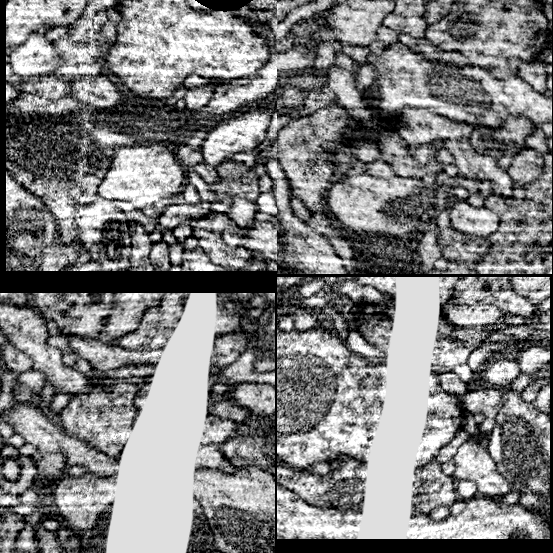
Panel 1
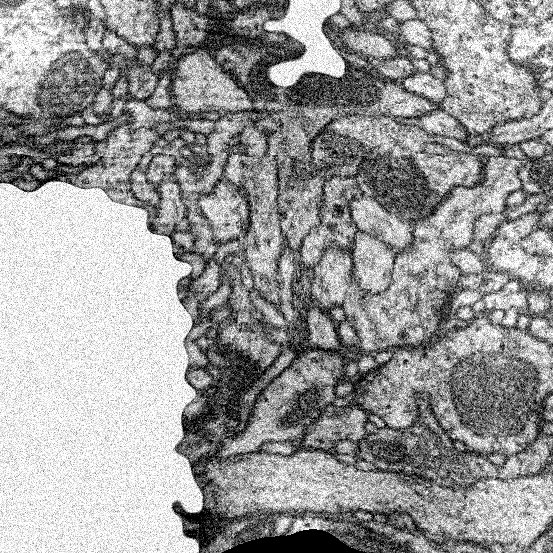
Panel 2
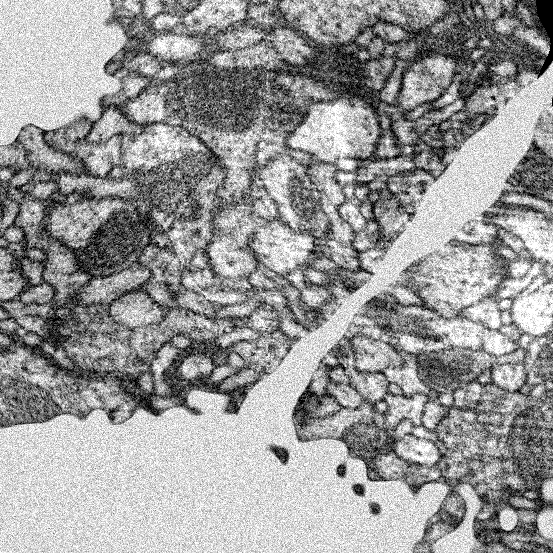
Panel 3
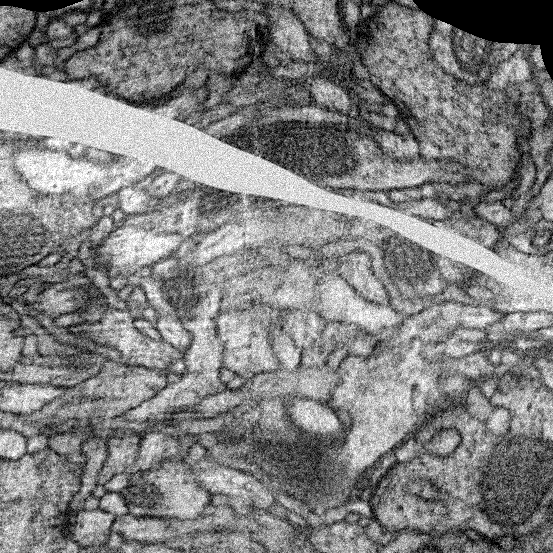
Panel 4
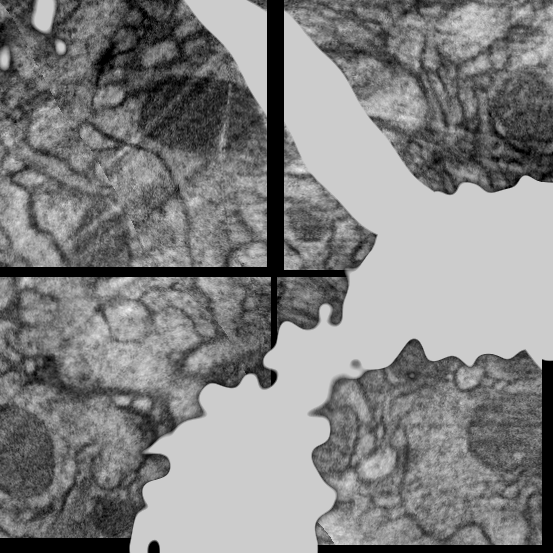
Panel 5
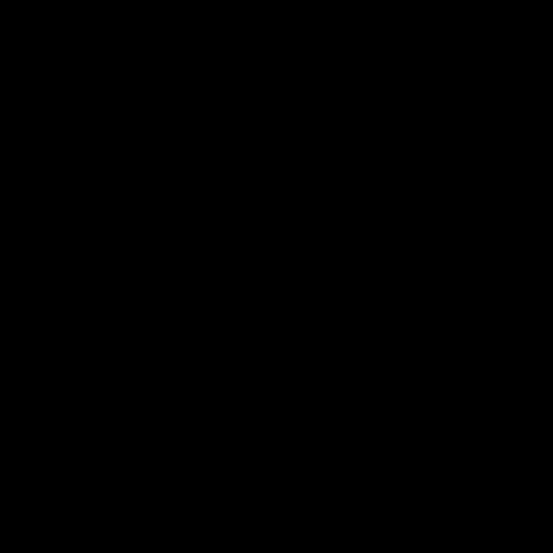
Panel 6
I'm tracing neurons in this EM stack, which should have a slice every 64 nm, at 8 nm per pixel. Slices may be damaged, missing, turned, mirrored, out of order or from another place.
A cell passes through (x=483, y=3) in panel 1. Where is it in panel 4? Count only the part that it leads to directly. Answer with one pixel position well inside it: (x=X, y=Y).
(x=115, y=331)

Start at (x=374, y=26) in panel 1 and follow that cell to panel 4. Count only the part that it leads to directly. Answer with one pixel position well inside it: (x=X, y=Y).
(x=250, y=336)

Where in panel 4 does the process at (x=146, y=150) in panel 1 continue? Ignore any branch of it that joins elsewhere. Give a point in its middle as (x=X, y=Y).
(x=125, y=250)

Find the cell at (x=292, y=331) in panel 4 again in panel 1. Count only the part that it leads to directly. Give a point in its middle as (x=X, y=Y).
(x=11, y=245)

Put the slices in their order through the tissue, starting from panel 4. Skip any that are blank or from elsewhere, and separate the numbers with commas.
4, 5, 2, 3, 1

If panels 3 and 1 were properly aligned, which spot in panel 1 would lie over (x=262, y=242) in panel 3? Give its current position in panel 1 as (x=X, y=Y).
(x=339, y=20)

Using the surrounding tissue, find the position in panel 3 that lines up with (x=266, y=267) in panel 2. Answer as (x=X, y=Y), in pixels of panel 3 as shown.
(x=230, y=289)

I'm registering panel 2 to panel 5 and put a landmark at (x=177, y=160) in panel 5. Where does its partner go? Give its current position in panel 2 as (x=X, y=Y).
(x=323, y=112)

